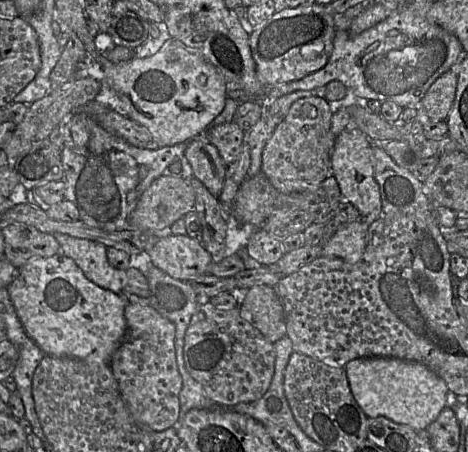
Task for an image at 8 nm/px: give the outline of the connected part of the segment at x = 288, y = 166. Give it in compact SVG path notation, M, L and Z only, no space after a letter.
M309 96L296 100L267 141L261 172L278 192L289 194L315 189L331 176L331 152L335 137L331 132L334 105L324 97Z

